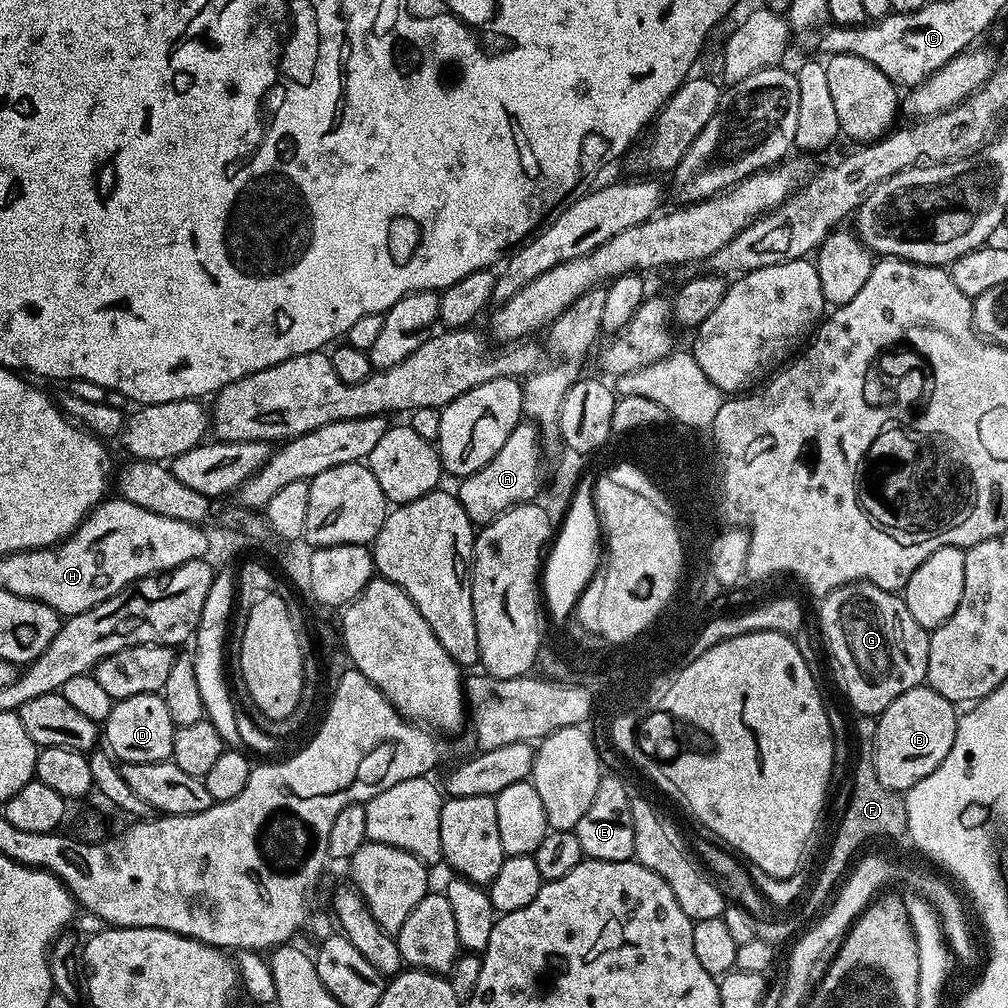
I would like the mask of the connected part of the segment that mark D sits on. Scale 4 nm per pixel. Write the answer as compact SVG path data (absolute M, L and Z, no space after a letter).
M160 692L134 694L134 698L117 700L110 714L102 722L102 740L107 751L123 763L158 763L167 761L172 754L176 723L166 710L166 702Z

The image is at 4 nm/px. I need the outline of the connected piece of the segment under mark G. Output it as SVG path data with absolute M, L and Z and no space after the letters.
M859 580L823 593L821 600L824 601L820 604L820 628L840 671L844 696L852 703L853 713L879 717L894 698L925 683L930 632L914 622L903 595Z

